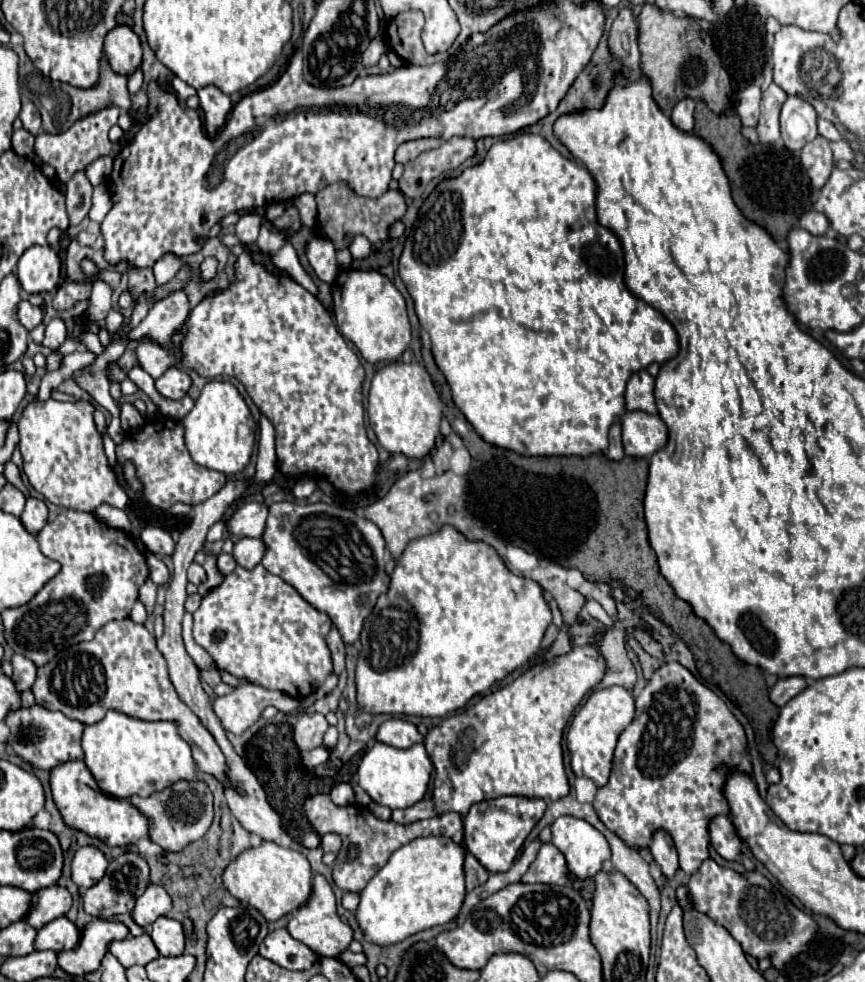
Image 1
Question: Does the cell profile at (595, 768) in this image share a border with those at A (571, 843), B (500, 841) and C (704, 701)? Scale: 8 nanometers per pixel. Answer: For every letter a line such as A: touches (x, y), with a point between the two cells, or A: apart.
A: apart
B: apart
C: touches (617, 742)

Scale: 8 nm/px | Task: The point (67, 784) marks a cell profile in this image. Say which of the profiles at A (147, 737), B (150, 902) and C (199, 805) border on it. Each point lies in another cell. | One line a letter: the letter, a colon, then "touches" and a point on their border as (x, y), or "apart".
A: touches (98, 785)
B: apart
C: touches (142, 814)

